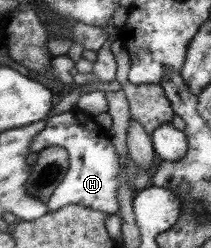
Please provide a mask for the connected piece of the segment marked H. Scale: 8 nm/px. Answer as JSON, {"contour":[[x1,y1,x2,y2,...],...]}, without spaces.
{"contour":[[75,106,49,118,45,131,41,131,31,142,31,152,40,153,49,146,65,148,69,156,69,172,51,194,46,204,49,211,64,209,68,205,81,205,109,215,115,215,120,210,117,198,120,183,119,156,107,132,97,126,92,115,85,114]]}

